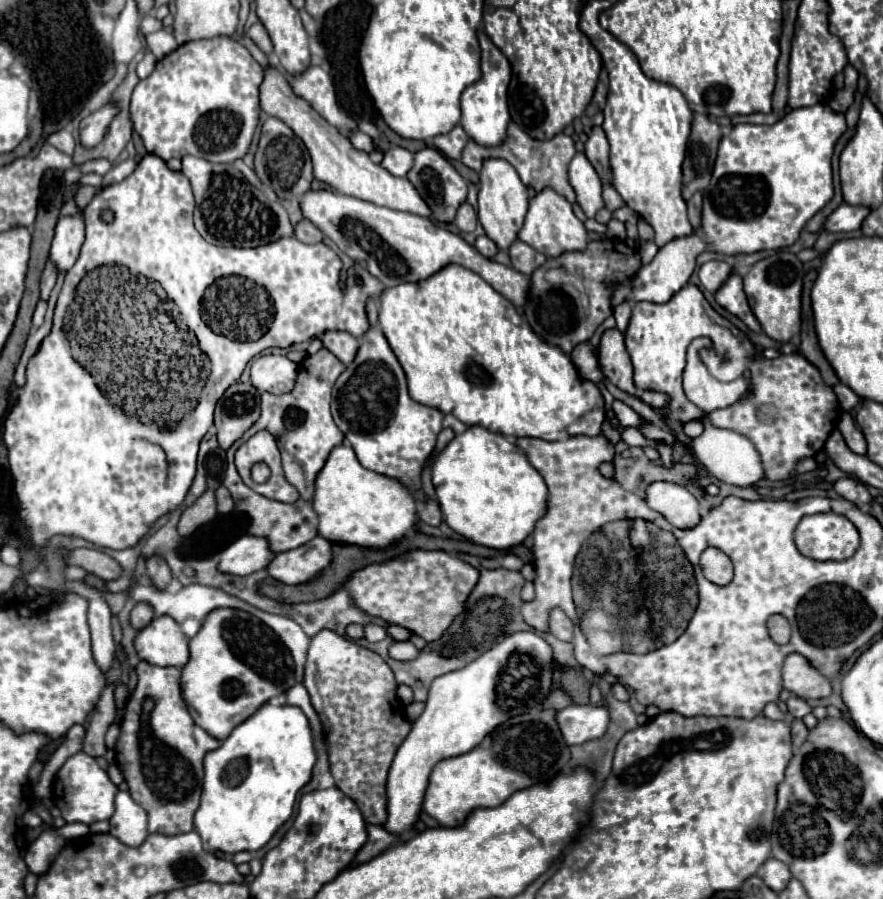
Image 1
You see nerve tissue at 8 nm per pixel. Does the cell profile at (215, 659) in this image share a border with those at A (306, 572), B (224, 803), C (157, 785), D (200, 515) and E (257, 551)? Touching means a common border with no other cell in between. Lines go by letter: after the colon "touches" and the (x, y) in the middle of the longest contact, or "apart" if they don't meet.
A: apart
B: touches (244, 720)
C: touches (190, 713)
D: apart
E: apart

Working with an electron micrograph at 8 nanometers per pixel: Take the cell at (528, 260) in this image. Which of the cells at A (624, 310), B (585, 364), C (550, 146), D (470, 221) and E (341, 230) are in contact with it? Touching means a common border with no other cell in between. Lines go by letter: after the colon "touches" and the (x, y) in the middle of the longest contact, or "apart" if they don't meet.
A: apart
B: apart
C: apart
D: apart
E: touches (519, 272)

